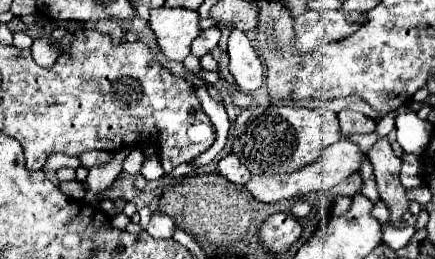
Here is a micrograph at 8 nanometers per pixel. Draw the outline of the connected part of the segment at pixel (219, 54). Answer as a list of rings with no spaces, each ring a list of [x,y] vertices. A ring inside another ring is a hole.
[[[216,47],[216,49],[212,49],[212,57],[218,61],[218,75],[222,79],[226,79],[228,83],[234,83],[234,77],[228,71],[228,53],[222,51],[220,47]]]

